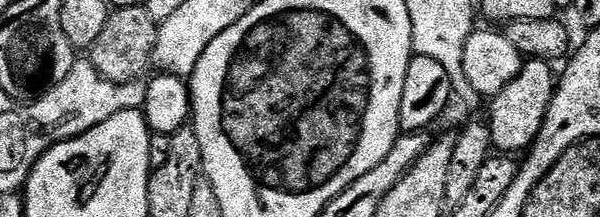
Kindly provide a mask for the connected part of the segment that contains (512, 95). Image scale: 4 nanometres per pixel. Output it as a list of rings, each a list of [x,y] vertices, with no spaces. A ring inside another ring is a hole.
[[[526,59],[522,64],[520,73],[498,95],[489,100],[490,142],[493,150],[498,153],[525,153],[536,141],[540,129],[544,125],[544,117],[548,113],[548,105],[554,99],[556,86],[556,71],[545,59]]]

